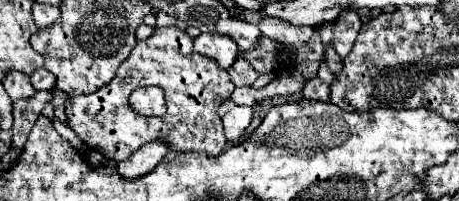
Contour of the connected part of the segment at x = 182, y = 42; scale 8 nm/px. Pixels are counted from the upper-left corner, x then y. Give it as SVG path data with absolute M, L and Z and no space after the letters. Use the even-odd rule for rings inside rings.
M155 27L149 39L137 41L131 55L119 65L115 77L107 85L89 95L69 97L65 115L77 137L107 159L123 161L141 145L155 139L165 141L171 151L203 151L215 156L227 143L217 109L231 97L233 89L235 85L231 85L225 69L219 69L211 57L193 51L193 39L187 31L177 27ZM149 59L155 63L153 67L147 65ZM145 85L163 89L167 99L167 113L163 117L139 117L131 109L131 91Z

